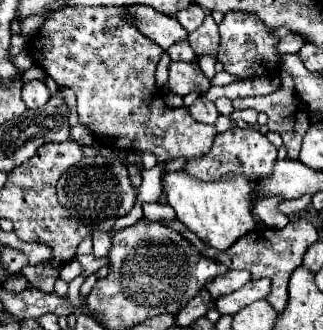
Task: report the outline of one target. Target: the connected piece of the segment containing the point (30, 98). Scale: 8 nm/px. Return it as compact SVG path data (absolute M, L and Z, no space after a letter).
M32 80L22 88L22 100L26 102L26 108L40 108L48 102L48 98L50 98L50 92L46 84L40 80Z

